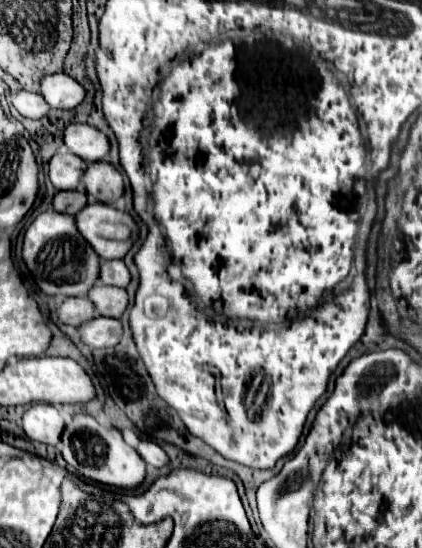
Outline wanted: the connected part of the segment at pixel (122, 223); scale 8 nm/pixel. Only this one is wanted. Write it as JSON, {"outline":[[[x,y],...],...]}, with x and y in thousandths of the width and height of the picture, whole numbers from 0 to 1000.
{"outline":[[[239,369],[206,372],[178,405],[187,427],[239,474],[291,471],[325,431],[325,412],[306,391]]]}

